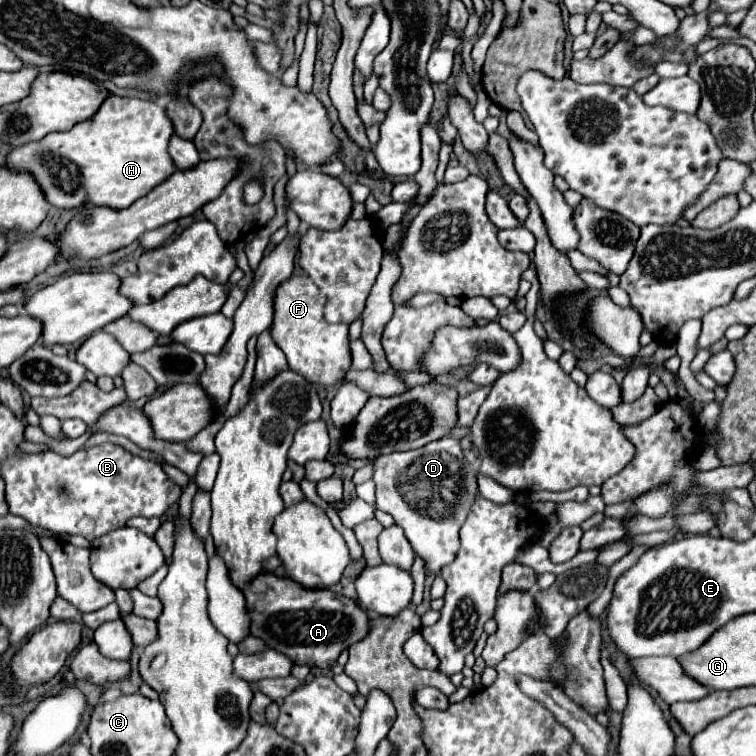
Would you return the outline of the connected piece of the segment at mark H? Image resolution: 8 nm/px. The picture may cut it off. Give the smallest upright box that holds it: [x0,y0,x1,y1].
[7,94,177,208]

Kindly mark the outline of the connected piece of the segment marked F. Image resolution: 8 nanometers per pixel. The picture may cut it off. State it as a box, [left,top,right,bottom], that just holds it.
[271,274,351,388]

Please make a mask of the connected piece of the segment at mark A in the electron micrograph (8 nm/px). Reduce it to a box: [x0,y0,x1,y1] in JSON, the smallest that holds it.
[241,572,367,668]

